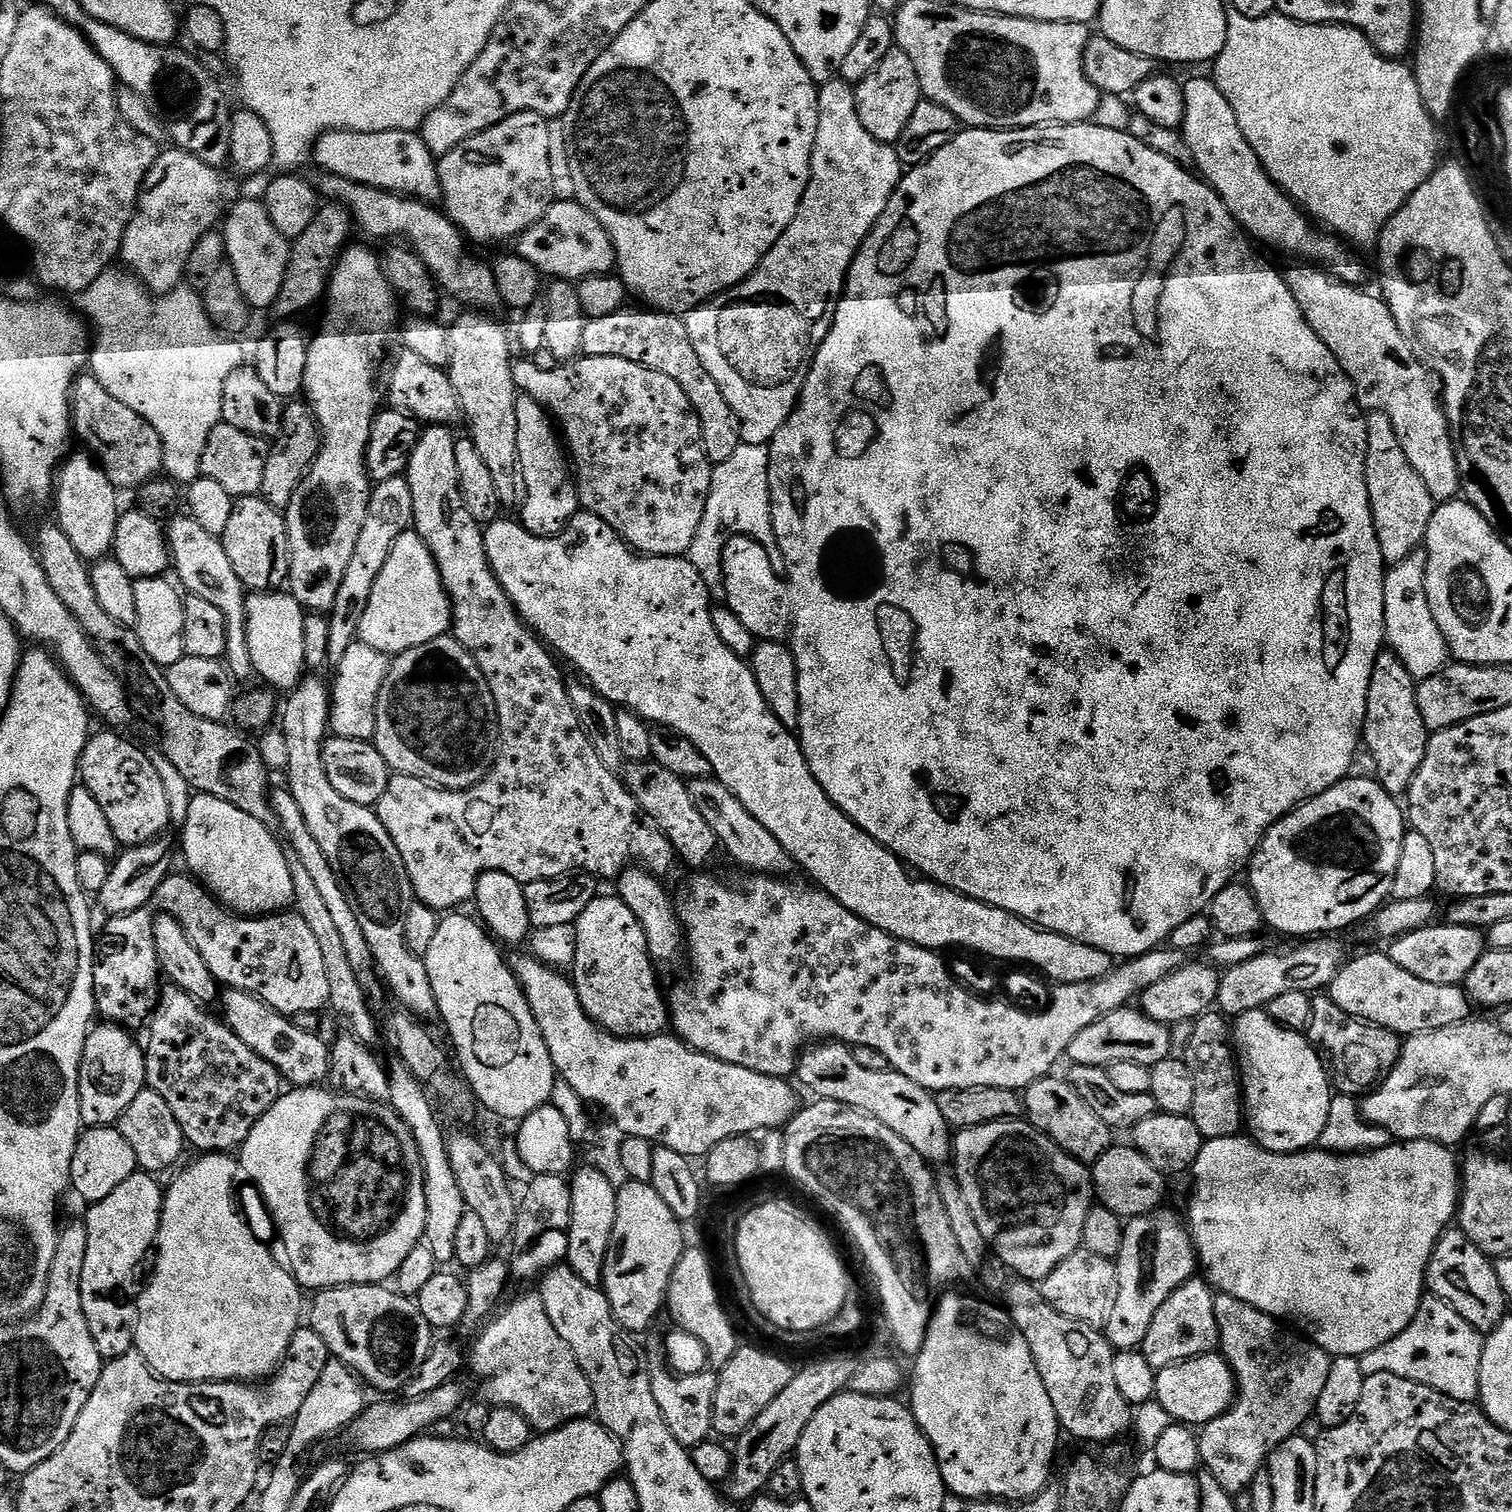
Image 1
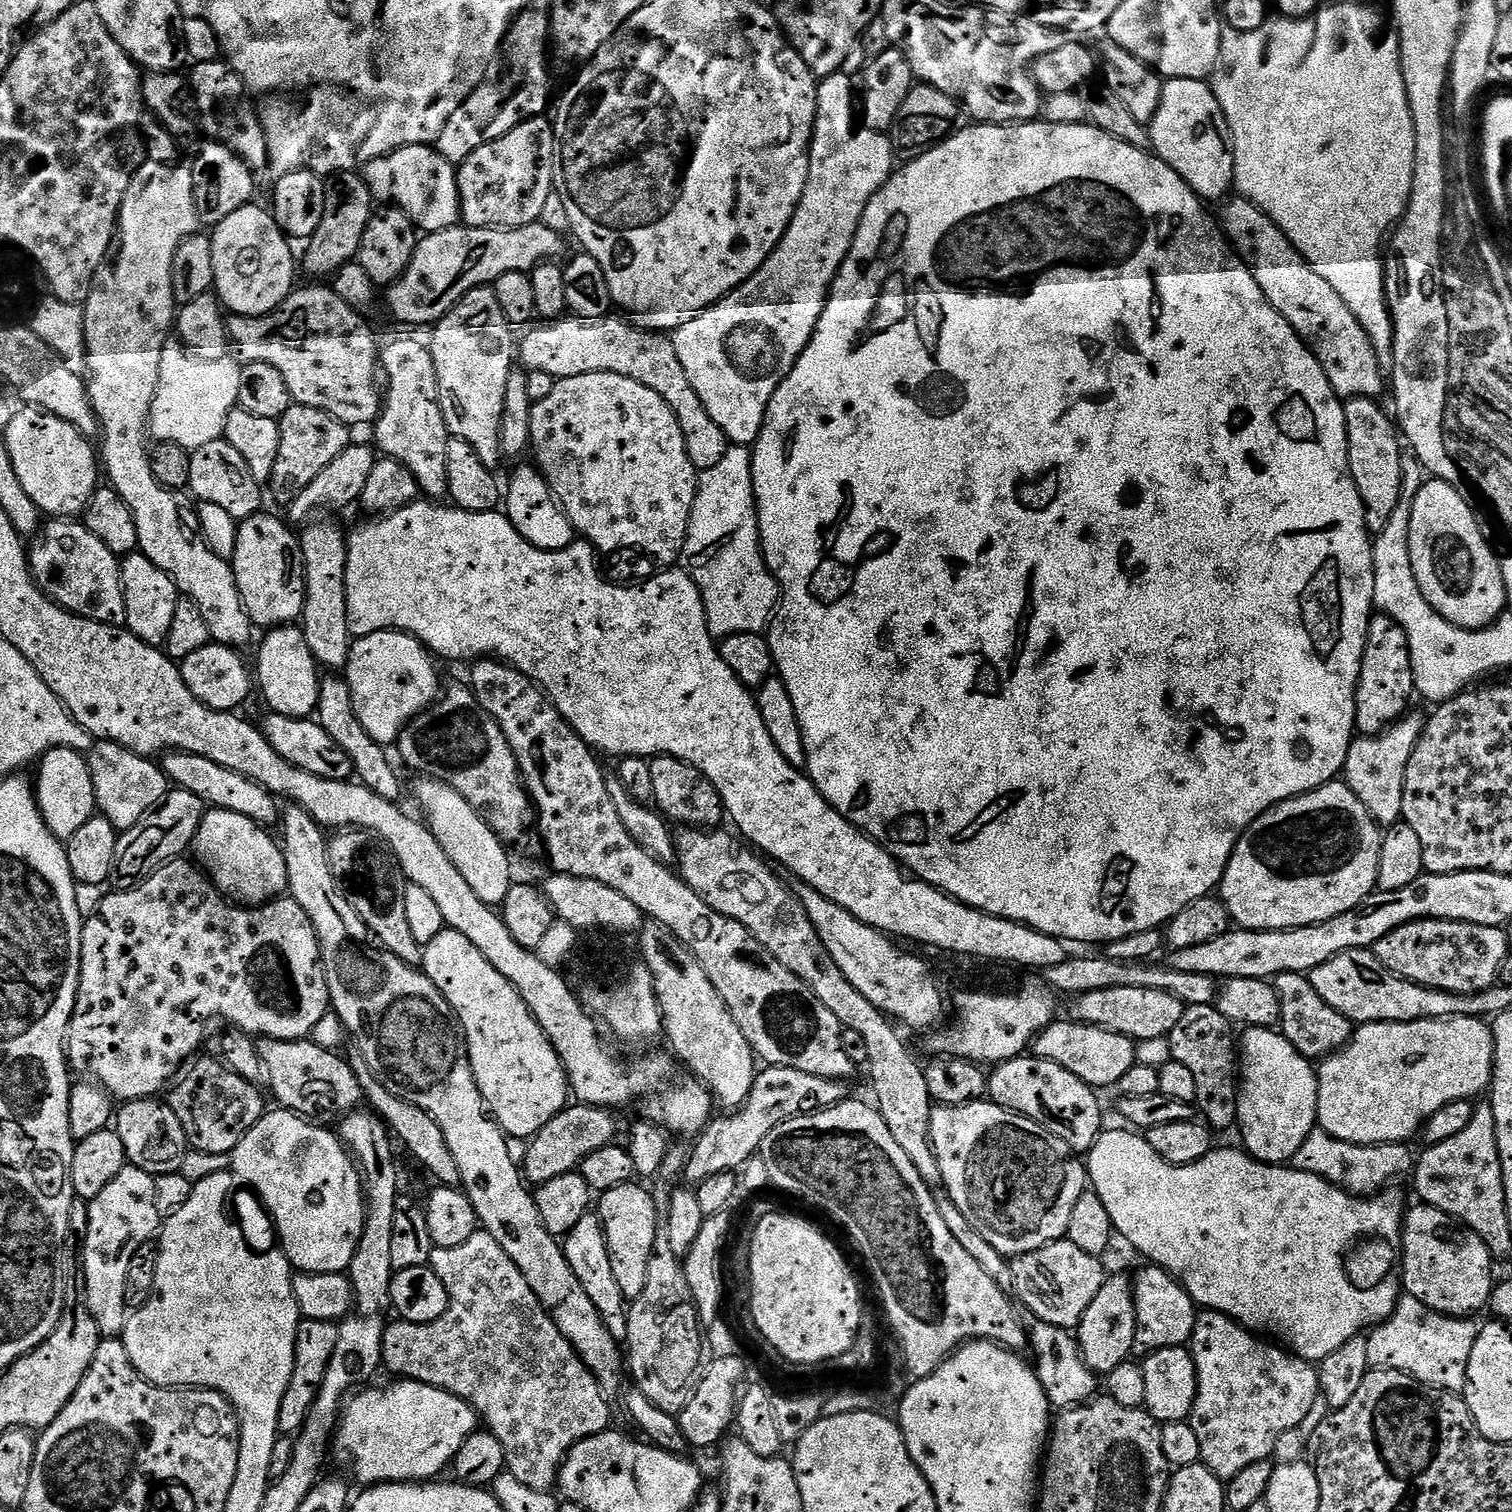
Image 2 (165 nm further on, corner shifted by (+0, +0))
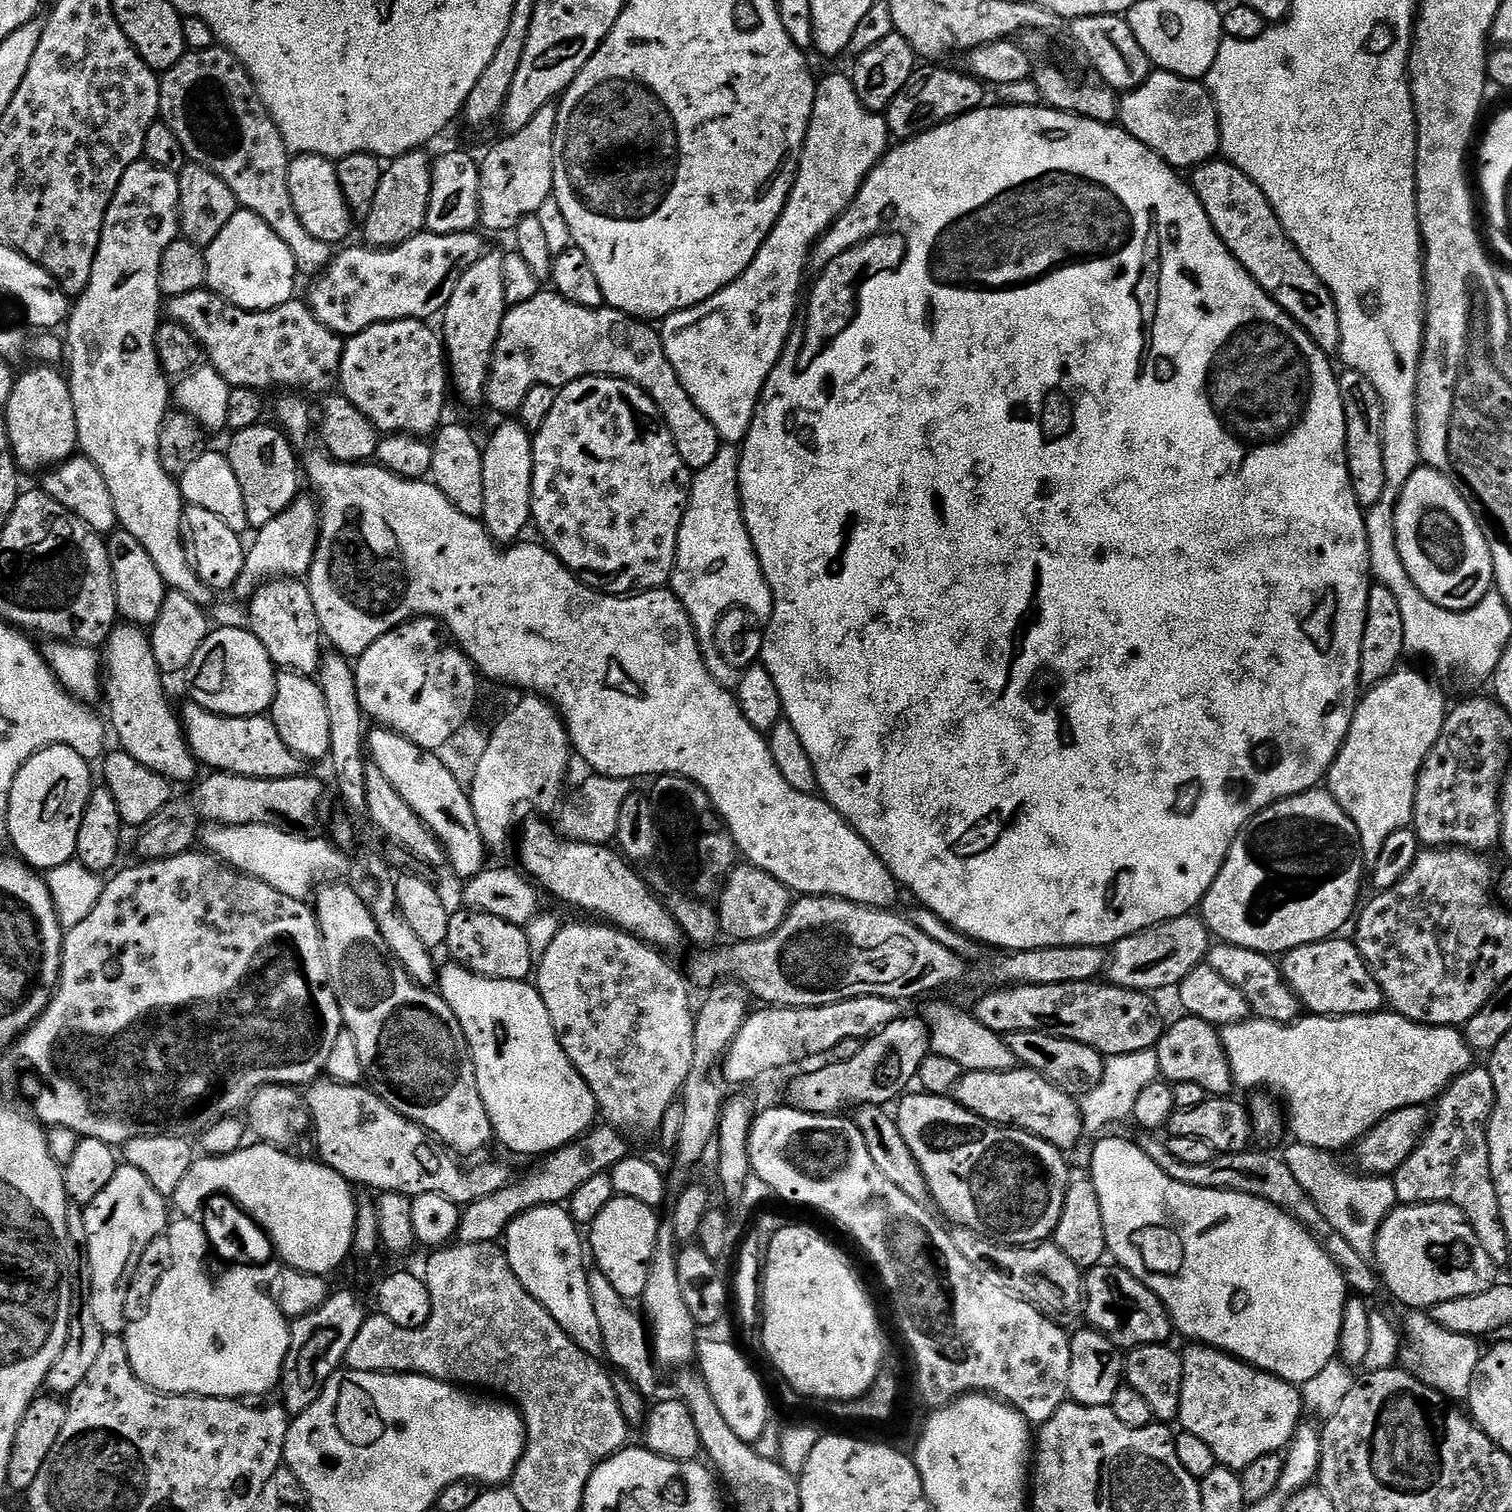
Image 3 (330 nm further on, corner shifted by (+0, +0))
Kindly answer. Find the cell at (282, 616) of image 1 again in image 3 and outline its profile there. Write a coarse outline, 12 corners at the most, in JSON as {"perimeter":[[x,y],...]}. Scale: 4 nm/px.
{"perimeter":[[276,677],[270,719],[301,761],[325,759],[330,718],[319,683]]}

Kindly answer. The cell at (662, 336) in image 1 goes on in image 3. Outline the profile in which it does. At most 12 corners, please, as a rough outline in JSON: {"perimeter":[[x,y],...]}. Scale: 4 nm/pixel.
{"perimeter":[[555,290],[505,311],[487,407],[584,376],[638,385],[690,470],[722,446],[660,333]]}

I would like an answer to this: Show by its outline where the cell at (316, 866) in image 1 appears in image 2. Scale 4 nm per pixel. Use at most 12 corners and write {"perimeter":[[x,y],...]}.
{"perimeter":[[175,751],[165,776],[205,805],[277,823],[277,797],[258,782]]}

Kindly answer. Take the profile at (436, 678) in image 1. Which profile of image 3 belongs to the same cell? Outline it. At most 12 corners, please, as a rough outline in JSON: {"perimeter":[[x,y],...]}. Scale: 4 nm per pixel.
{"perimeter":[[520,836],[547,895],[657,950],[682,944],[660,897],[615,847]]}

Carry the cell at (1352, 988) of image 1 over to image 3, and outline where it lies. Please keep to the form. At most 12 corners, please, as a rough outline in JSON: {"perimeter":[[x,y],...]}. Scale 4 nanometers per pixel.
{"perimeter":[[1351,939],[1283,953],[1313,1016],[1361,1016],[1386,1001]]}

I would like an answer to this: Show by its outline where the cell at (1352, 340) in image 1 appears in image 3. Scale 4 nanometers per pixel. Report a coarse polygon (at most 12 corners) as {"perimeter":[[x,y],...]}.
{"perimeter":[[1223,158],[1190,183],[1234,258],[1326,353],[1338,310],[1266,194]]}

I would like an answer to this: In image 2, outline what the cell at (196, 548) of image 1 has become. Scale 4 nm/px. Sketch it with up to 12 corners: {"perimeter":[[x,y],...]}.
{"perimeter":[[145,162],[84,301],[102,468],[138,548],[244,650],[254,625],[200,517],[154,478],[152,403],[191,167]]}

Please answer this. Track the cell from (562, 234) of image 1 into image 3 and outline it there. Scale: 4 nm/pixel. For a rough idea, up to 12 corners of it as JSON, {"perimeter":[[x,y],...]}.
{"perimeter":[[479,231],[345,247],[306,295],[341,338],[431,321]]}

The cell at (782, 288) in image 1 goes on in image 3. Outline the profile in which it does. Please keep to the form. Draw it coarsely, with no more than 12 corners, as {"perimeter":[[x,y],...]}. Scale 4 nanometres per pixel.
{"perimeter":[[851,75],[821,79],[754,262],[660,341],[721,441],[789,347],[812,247],[889,147]]}

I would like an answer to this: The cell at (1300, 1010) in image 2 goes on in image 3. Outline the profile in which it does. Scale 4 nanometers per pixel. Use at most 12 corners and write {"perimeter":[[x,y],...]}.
{"perimeter":[[1216,942],[1206,966],[1242,990],[1253,1017],[1300,1019],[1269,953]]}

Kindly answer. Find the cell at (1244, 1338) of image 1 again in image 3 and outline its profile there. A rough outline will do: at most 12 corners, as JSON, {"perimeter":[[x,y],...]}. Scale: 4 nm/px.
{"perimeter":[[1221,1348],[1182,1355],[1178,1424],[1240,1474],[1287,1449],[1297,1385]]}

